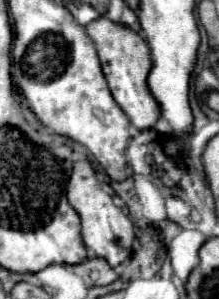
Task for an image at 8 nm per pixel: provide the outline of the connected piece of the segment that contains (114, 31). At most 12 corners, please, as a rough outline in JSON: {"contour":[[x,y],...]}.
{"contour":[[107,17],[89,23],[117,105],[139,131],[161,117],[147,43]]}

